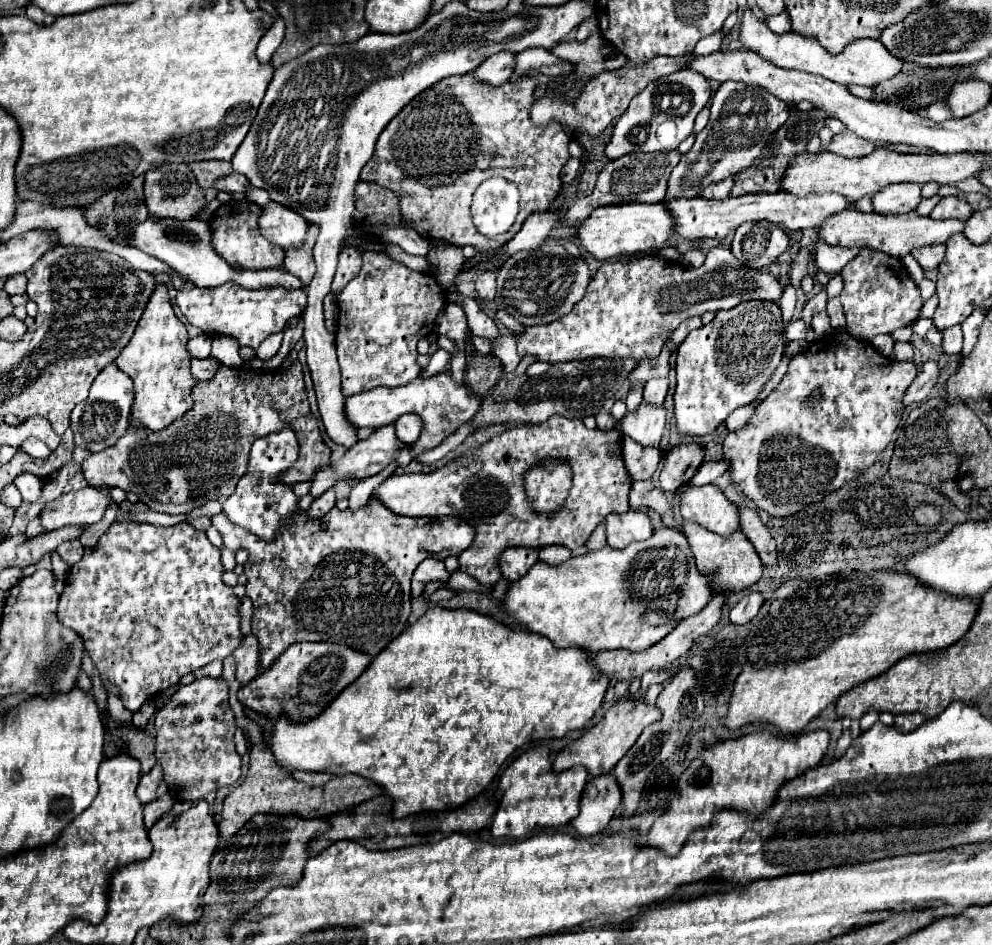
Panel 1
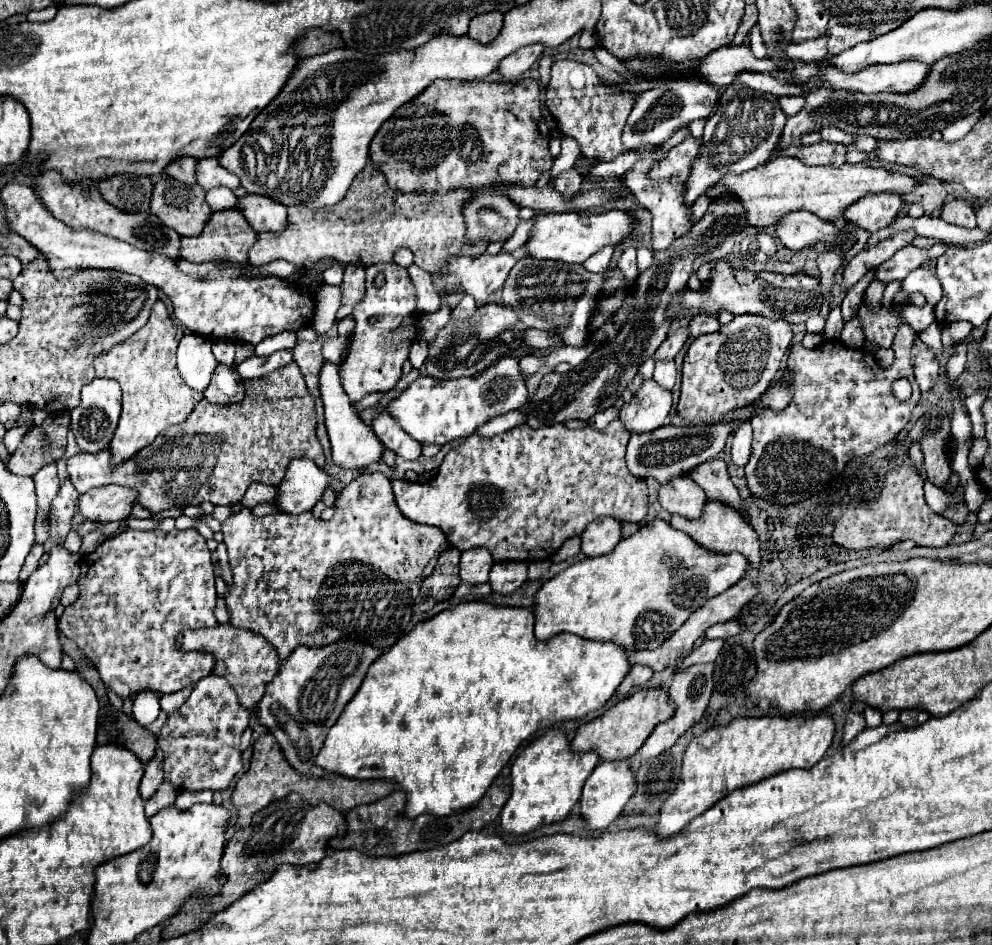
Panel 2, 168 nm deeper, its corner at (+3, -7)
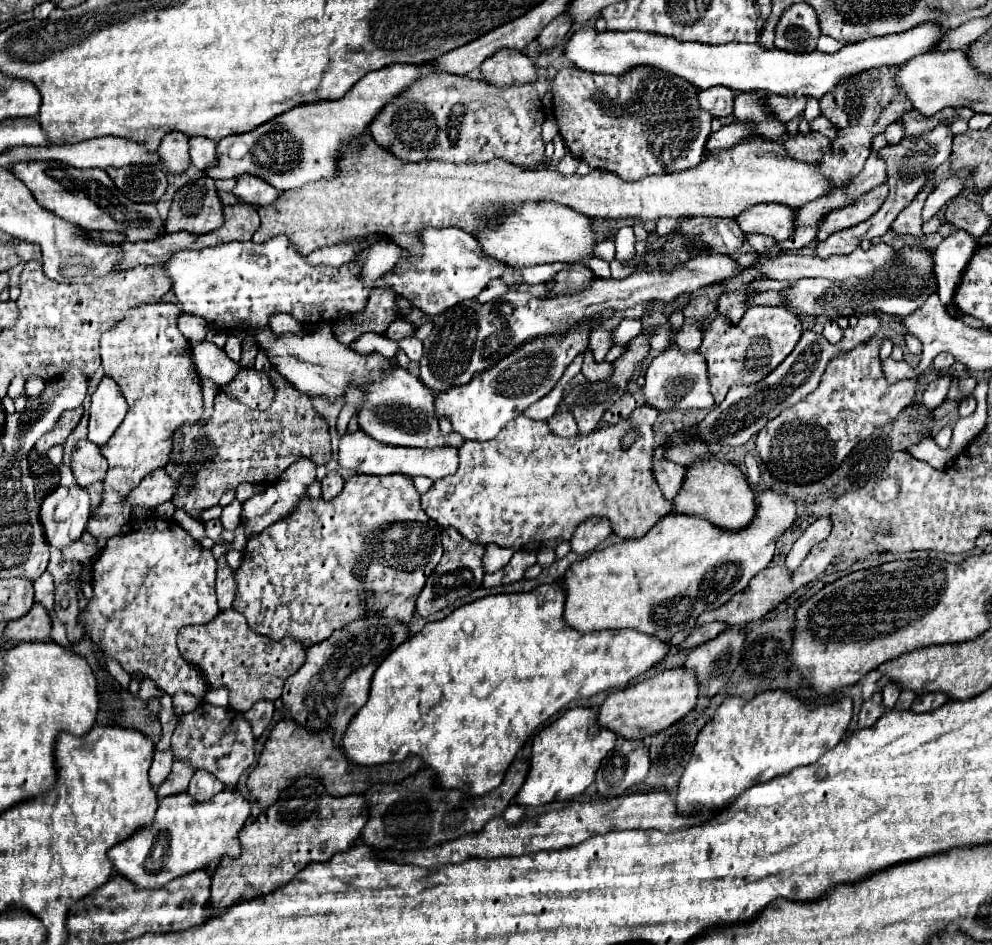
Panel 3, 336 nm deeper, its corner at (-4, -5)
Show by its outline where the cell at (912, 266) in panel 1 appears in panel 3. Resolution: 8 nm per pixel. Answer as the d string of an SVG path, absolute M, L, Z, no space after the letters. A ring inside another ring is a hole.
M955 230L949 234L935 250L935 276L937 276L937 294L941 302L951 304L955 296L955 286L959 286L959 278L967 268L971 254L975 252L975 240L965 230Z

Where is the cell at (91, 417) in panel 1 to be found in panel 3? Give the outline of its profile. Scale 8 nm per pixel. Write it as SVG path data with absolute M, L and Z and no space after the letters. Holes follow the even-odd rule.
M105 376L93 392L89 412L89 440L97 446L107 442L127 414L127 402L117 382Z

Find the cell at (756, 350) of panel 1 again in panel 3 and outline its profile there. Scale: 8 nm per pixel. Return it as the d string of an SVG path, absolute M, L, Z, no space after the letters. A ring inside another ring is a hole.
M751 306L743 318L733 324L727 316L717 314L705 330L701 352L707 358L711 394L721 404L733 384L755 384L773 372L795 348L803 334L799 316L785 306Z

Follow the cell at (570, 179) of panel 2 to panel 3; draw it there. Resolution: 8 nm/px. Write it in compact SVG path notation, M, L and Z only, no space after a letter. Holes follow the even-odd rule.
M563 156L563 158L557 162L557 172L559 172L559 174L575 174L577 164L579 164L577 158L573 158L573 156Z

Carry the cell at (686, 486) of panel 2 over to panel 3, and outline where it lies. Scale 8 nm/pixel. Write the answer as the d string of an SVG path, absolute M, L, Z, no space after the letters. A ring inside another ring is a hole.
M653 458L653 476L655 476L655 482L659 484L663 496L667 500L673 500L675 494L679 492L681 484L683 484L683 478L685 478L685 470L683 466L675 464L675 462L669 462L667 458Z

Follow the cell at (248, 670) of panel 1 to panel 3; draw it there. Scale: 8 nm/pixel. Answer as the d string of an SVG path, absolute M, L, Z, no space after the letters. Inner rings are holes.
M229 608L201 626L183 626L177 636L181 656L201 670L207 688L227 688L229 704L237 712L249 710L257 700L277 700L283 692L283 682L295 674L303 662L307 648L299 640L271 640L255 634L243 614Z

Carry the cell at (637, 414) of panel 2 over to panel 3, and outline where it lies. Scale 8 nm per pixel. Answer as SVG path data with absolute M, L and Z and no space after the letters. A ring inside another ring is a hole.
M673 346L665 352L661 352L645 370L645 400L649 406L657 408L657 410L671 410L675 408L675 404L679 404L681 398L691 398L687 408L695 408L695 400L697 400L697 410L699 408L711 408L715 402L711 398L711 390L709 390L709 382L707 382L707 362L703 358L703 354L699 354L699 350L693 352L683 352L679 346Z

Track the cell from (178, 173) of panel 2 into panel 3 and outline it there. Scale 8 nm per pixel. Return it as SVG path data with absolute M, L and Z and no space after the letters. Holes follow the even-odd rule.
M177 130L167 134L163 142L159 144L157 154L161 156L161 162L175 174L181 174L189 166L189 138L185 134L179 134Z

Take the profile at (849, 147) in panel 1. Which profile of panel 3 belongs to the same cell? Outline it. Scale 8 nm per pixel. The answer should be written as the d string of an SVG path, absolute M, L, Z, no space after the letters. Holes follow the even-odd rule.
M811 132L811 134L795 134L795 136L785 136L783 138L783 148L791 158L797 162L819 162L823 152L829 150L829 138L823 134Z

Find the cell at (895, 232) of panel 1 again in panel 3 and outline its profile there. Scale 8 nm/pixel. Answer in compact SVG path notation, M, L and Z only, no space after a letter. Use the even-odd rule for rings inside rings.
M783 204L751 206L751 210L737 214L735 222L745 234L771 234L777 242L781 242L787 240L795 228L795 210Z

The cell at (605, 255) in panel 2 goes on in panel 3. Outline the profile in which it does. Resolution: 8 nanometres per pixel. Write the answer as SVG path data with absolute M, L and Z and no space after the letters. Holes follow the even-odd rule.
M631 226L619 228L619 234L615 238L615 246L617 246L617 260L629 260L629 258L633 258L637 254L635 236L633 236Z

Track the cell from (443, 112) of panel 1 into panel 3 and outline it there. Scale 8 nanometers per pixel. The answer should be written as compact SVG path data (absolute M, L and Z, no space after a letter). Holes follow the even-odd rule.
M435 72L427 74L427 78L419 78L419 82L411 84L407 90L403 90L403 94L383 106L383 110L379 110L379 116L373 118L369 132L379 146L387 148L403 162L487 162L493 158L503 158L519 166L539 166L545 158L545 144L541 140L543 120L543 104L533 84L495 88L485 84L483 80Z

